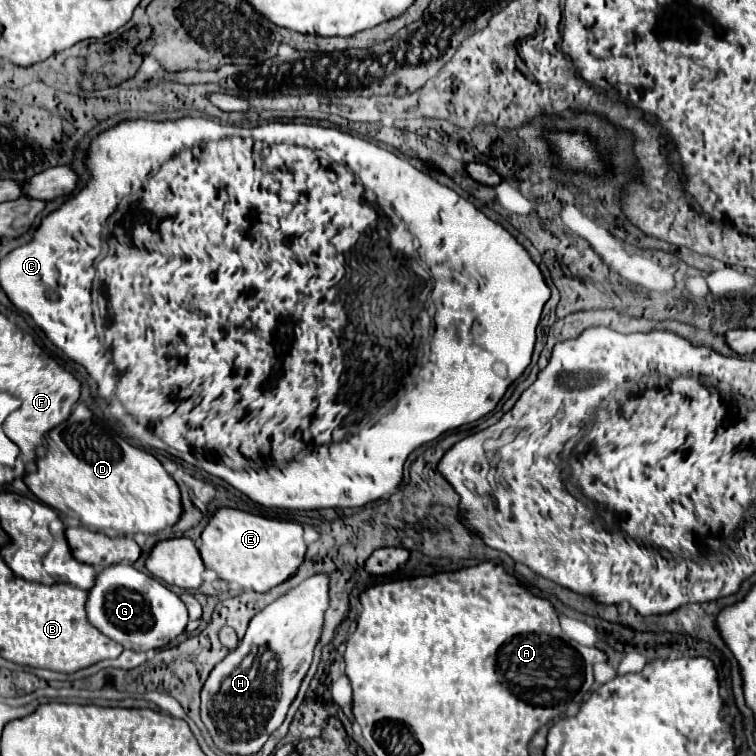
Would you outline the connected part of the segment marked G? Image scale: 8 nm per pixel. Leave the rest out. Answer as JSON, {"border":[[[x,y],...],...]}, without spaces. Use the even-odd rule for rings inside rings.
{"border":[[[129,562],[113,564],[97,574],[97,584],[89,588],[85,602],[87,620],[107,638],[133,652],[149,652],[167,646],[187,626],[187,608],[177,594],[155,578],[135,570]]]}

